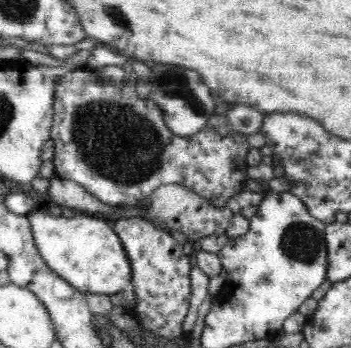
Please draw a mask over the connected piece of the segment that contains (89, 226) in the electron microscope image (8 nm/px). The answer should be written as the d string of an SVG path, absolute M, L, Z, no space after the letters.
M46 210L28 213L33 239L40 256L61 278L82 293L111 295L131 282L133 269L128 253L111 222L99 216L75 214L72 218L52 216Z

